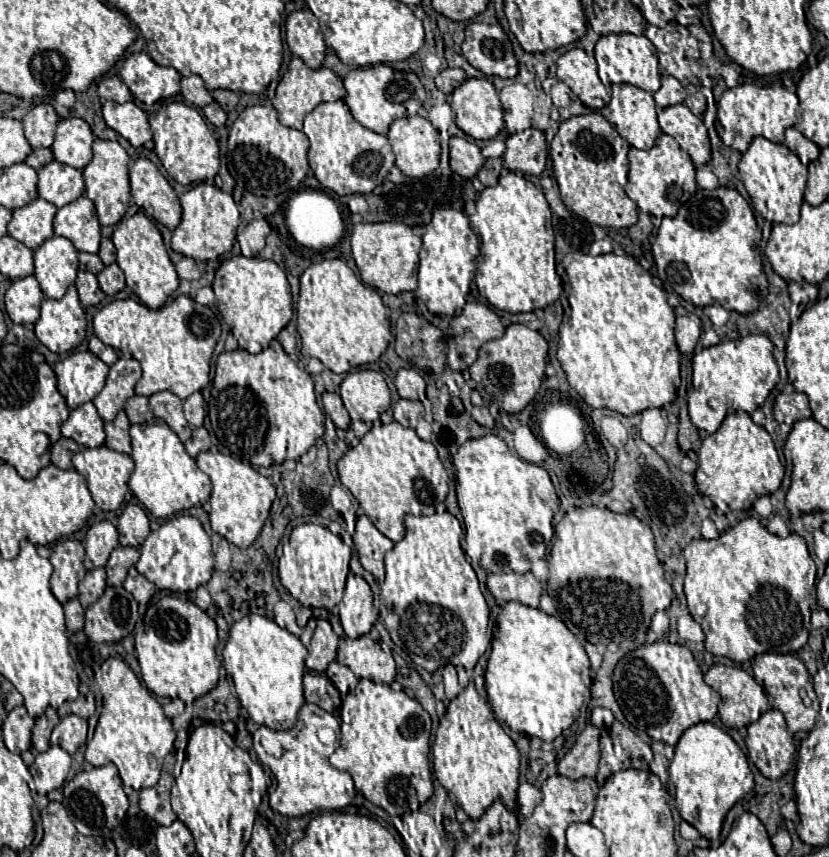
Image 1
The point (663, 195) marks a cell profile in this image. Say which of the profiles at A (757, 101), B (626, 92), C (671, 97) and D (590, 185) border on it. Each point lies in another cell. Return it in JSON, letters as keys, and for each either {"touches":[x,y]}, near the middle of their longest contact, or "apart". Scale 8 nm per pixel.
{"A":"apart","B":{"touches":[649,148]},"C":"apart","D":{"touches":[628,180]}}

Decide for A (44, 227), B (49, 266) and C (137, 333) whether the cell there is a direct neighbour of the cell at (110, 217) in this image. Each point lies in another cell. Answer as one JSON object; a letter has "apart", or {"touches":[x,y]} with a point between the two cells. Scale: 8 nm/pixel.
{"A":"apart","B":"apart","C":"apart"}

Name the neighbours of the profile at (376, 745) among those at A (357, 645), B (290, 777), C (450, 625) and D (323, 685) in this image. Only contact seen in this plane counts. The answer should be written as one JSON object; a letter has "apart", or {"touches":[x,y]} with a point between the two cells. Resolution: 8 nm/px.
{"A":{"touches":[373,681]},"B":{"touches":[335,750]},"C":"apart","D":{"touches":[340,706]}}

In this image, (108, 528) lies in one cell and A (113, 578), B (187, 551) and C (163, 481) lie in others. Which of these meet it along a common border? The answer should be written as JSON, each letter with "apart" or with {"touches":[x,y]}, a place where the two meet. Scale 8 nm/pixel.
{"A":{"touches":[110,555]},"B":"apart","C":"apart"}

